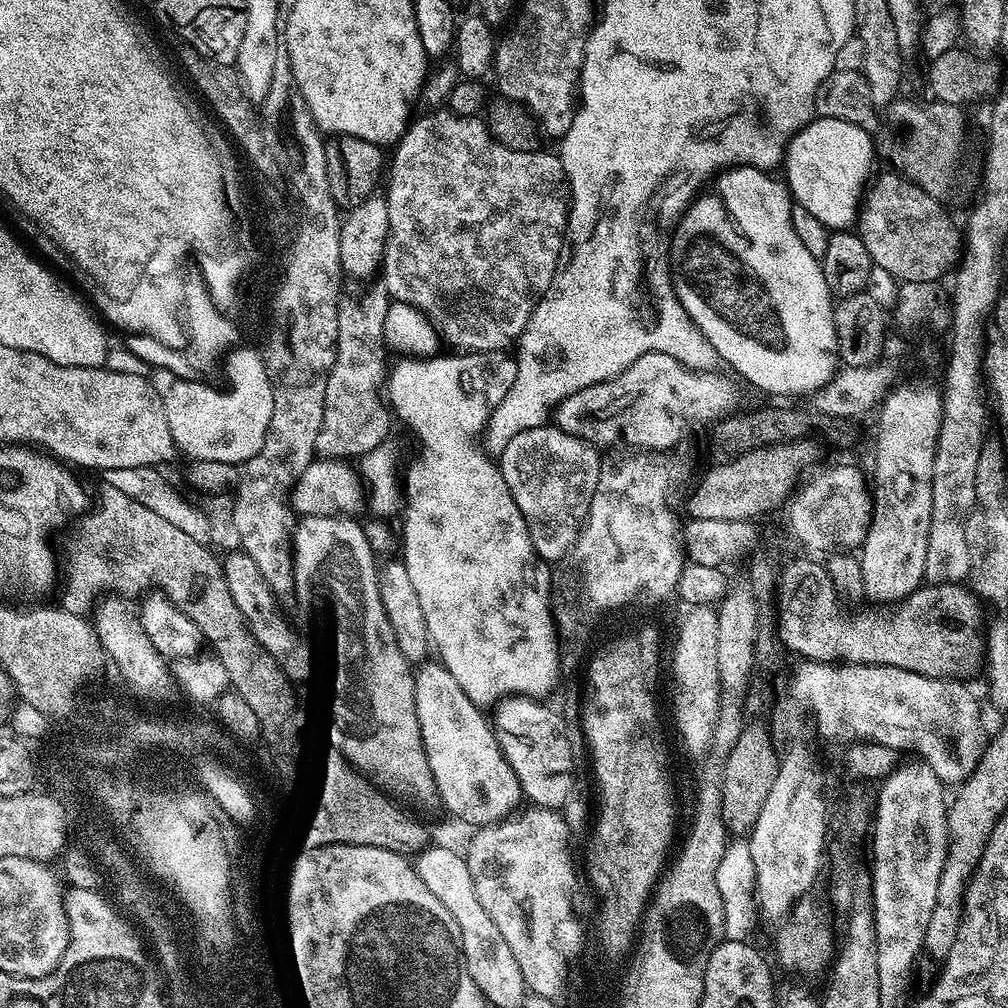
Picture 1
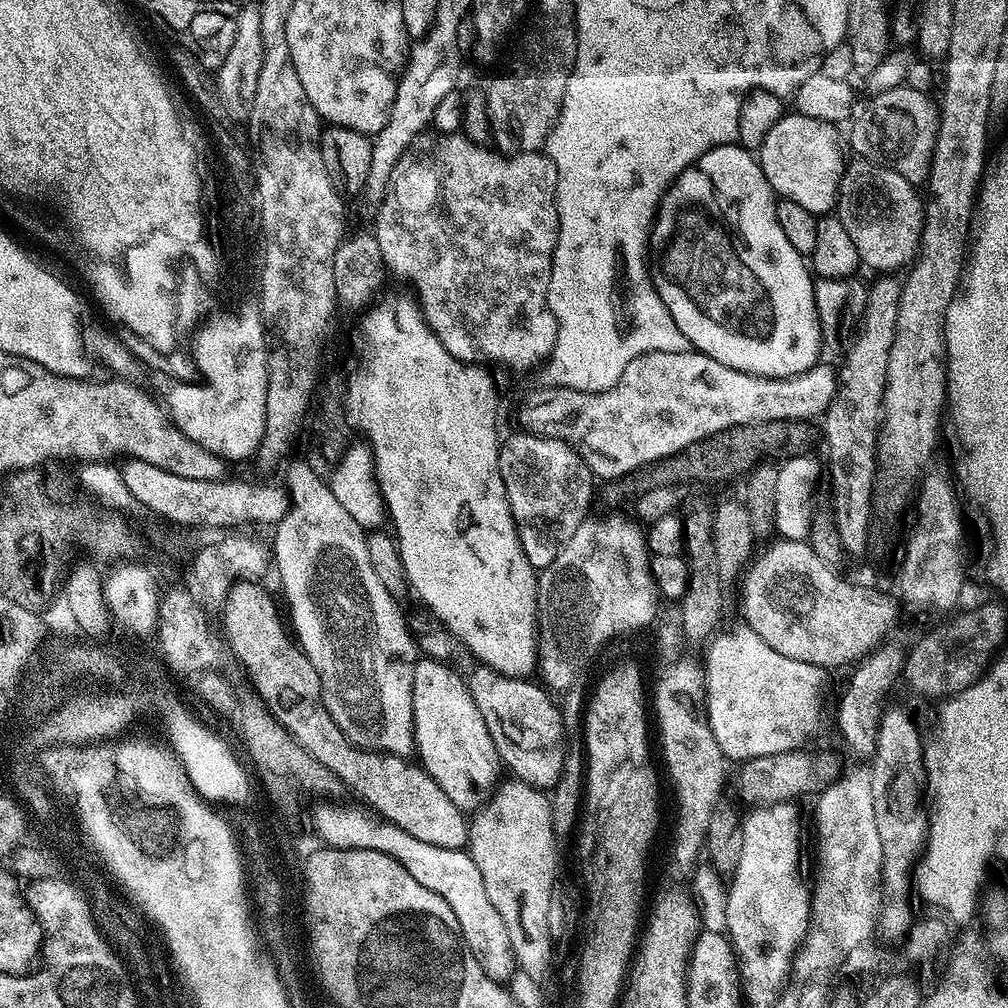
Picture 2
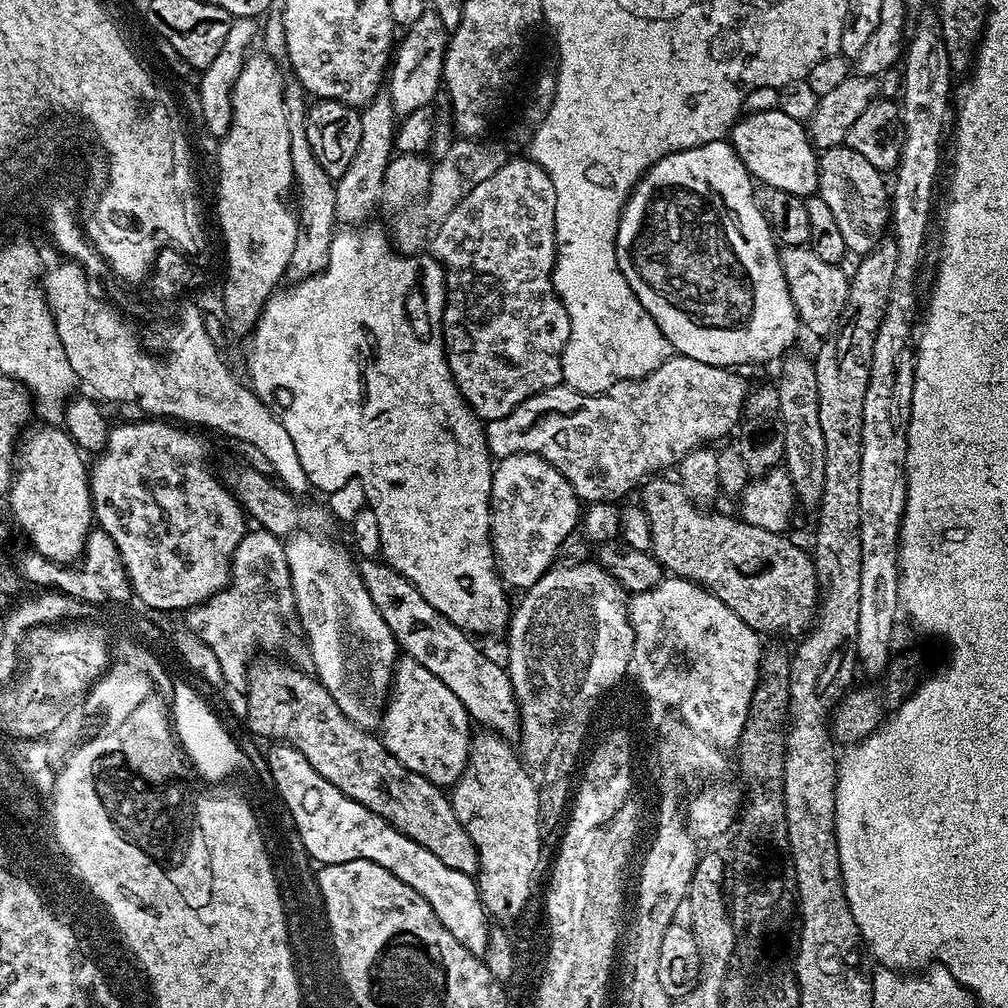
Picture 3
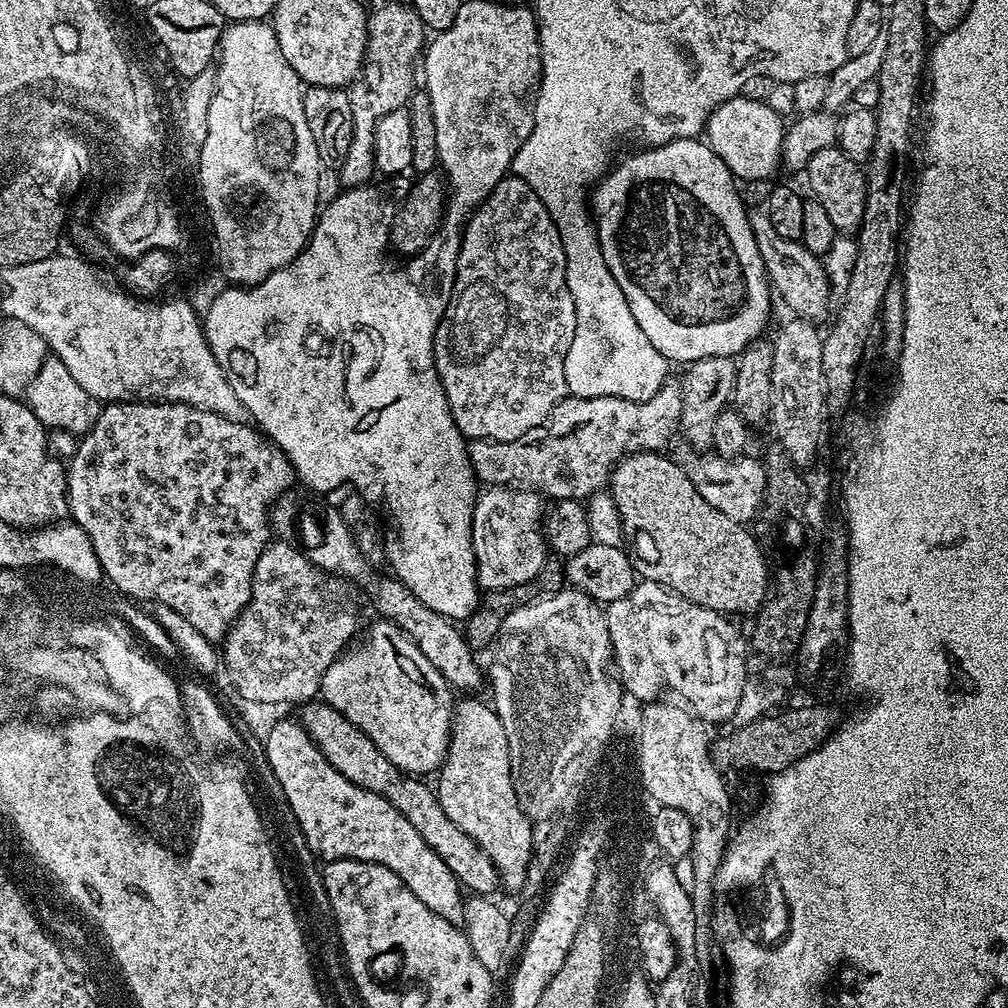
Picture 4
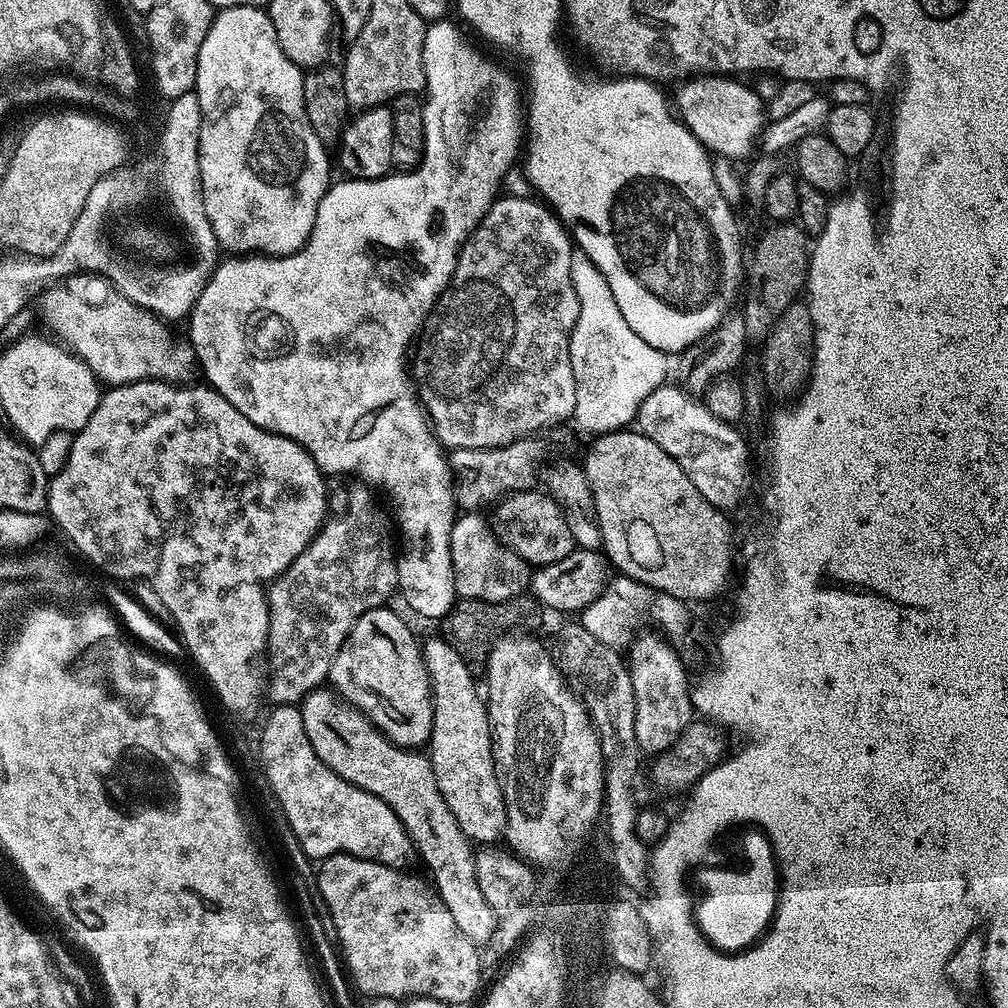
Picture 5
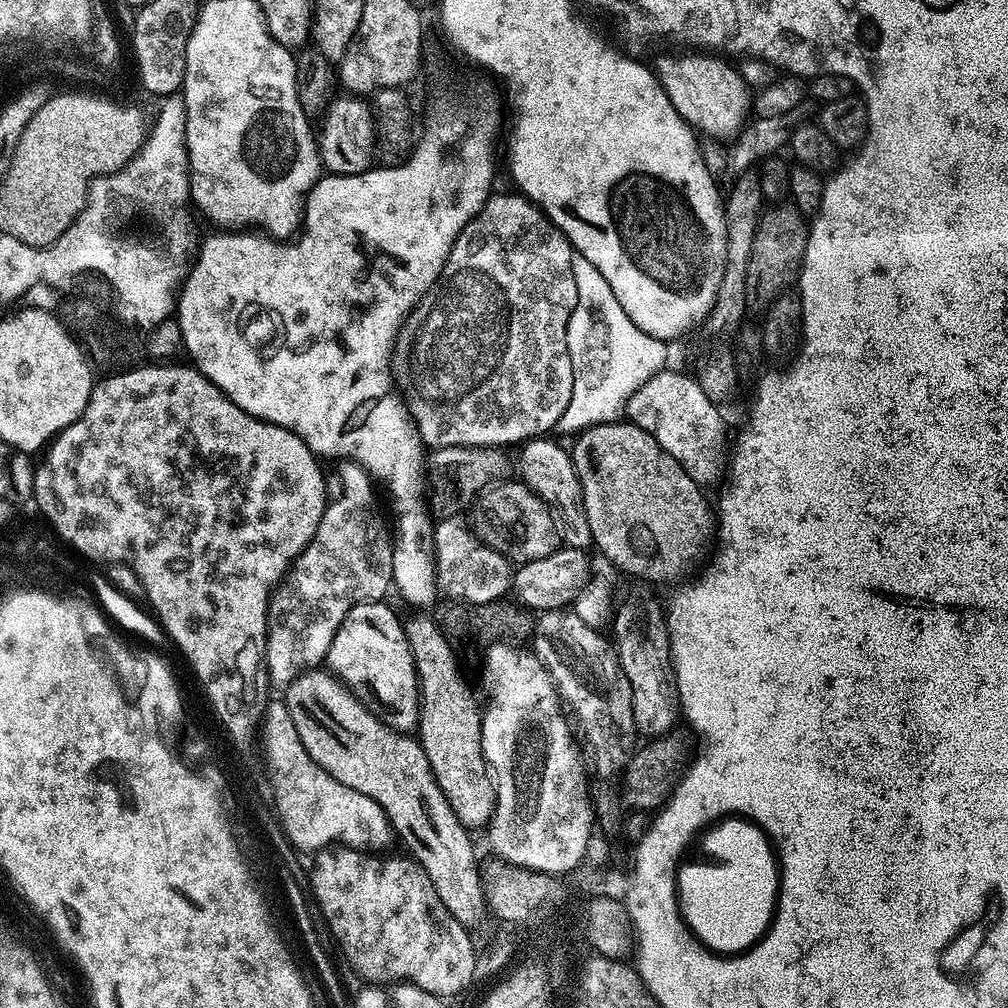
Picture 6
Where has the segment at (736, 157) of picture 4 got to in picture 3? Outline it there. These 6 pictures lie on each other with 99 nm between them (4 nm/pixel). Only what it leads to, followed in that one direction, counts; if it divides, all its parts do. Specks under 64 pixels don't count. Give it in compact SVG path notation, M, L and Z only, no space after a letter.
M779 107L765 112L741 115L732 125L730 133L732 149L742 158L753 181L762 183L768 190L786 191L807 198L818 189L820 161L817 149L813 147L809 129L803 123L790 118Z

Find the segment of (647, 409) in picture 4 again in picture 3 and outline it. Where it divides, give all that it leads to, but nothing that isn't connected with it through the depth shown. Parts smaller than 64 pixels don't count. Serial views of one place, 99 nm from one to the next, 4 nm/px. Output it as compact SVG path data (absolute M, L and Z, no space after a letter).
M669 355L658 370L640 380L620 380L605 392L575 392L567 386L548 388L526 398L506 418L487 421L484 437L493 457L534 454L553 464L570 482L581 501L620 502L632 487L651 477L659 468L679 465L695 448L716 440L741 422L750 391L739 371L710 366L694 358Z

